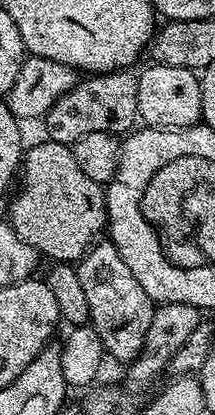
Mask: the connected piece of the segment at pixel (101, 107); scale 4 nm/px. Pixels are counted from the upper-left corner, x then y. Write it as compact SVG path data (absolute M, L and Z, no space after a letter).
M132 71L93 74L78 82L70 92L63 94L63 98L55 102L55 106L51 106L51 110L43 118L44 135L60 144L72 146L87 134L104 131L112 134L125 134L138 123L138 106L139 86L136 75Z

